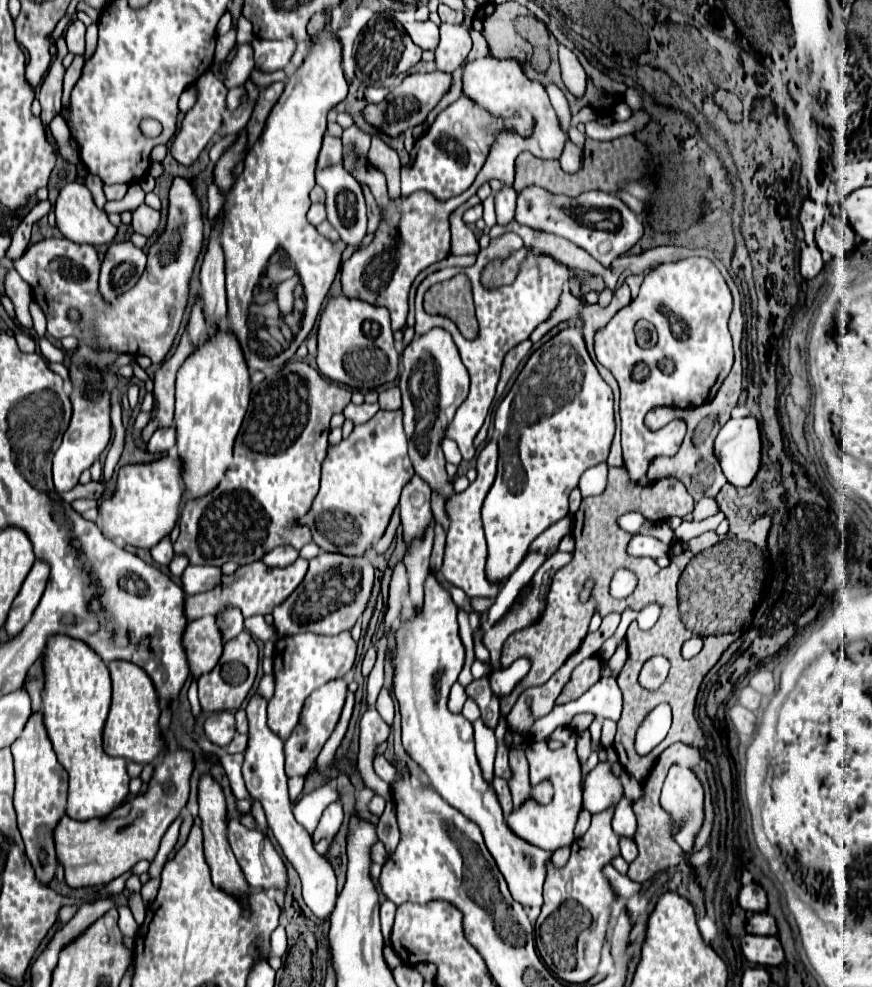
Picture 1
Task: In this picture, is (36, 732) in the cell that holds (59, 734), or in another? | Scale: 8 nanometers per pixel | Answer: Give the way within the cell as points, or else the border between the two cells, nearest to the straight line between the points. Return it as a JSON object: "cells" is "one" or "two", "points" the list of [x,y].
{"cells":"two","points":[[42,711],[44,713],[44,724],[52,741],[58,762],[64,767],[69,776],[65,805],[66,814]]}

